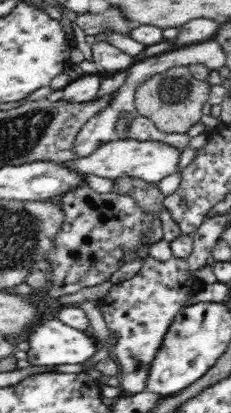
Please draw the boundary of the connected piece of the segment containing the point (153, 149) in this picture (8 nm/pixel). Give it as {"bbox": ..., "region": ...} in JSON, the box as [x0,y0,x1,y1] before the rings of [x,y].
{"bbox":[60,139,181,183],"region":[[[118,139],[100,144],[97,150],[84,159],[74,159],[60,163],[62,169],[70,172],[92,173],[100,179],[135,178],[144,182],[158,183],[169,174],[179,170],[181,150],[154,140]]]}

